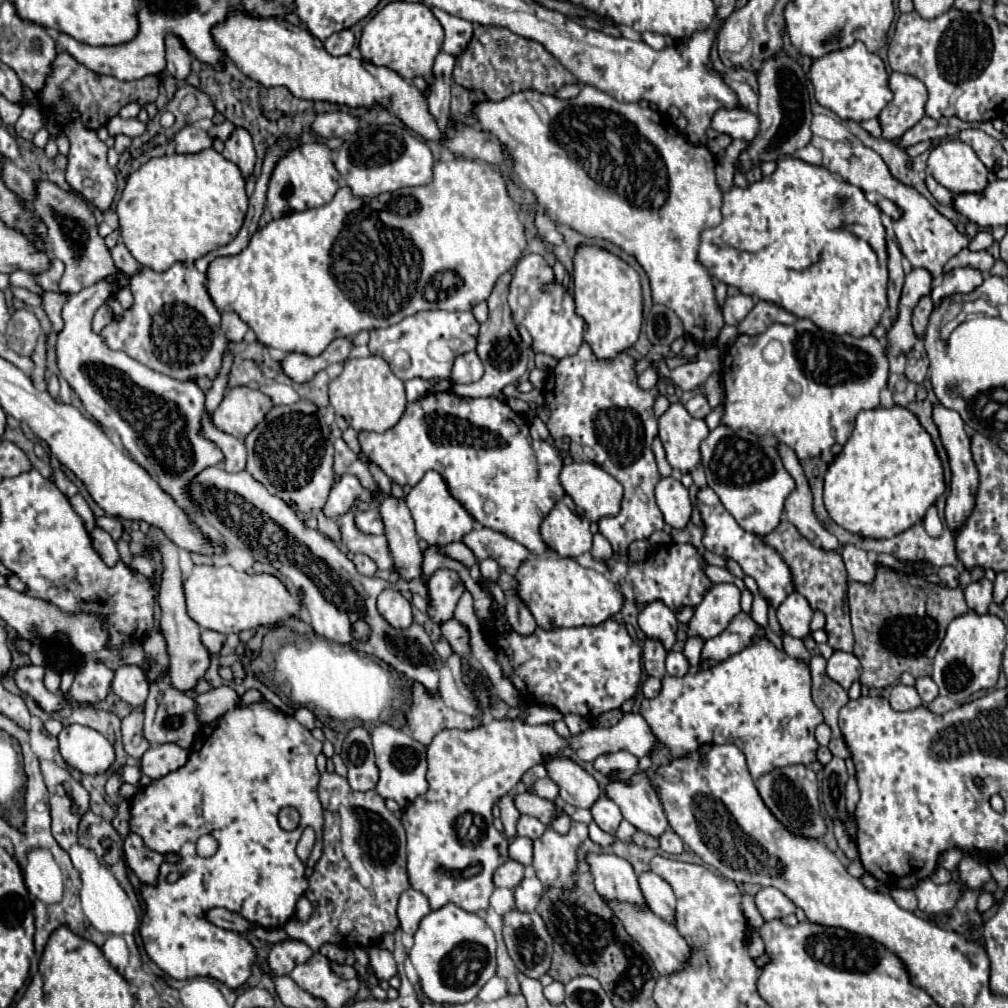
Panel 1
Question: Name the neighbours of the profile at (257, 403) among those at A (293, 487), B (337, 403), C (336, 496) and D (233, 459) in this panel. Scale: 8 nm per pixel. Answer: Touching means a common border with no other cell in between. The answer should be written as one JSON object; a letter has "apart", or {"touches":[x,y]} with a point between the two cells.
{"A":{"touches":[258,423]},"B":"apart","C":"apart","D":{"touches":[222,430]}}

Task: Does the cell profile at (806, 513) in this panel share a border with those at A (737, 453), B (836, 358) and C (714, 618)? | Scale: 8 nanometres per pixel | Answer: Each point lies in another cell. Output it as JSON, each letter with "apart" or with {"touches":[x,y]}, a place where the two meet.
{"A":{"touches":[786,472]},"B":{"touches":[790,448]},"C":"apart"}

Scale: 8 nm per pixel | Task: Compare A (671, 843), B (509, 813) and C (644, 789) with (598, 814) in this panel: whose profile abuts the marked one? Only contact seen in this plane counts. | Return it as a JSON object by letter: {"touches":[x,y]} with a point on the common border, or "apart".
{"A":"apart","B":"apart","C":{"touches":[616,804]}}

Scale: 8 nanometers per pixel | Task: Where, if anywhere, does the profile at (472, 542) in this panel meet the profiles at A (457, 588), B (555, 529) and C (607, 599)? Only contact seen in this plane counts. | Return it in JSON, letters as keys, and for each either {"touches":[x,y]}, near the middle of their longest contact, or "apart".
{"A":"apart","B":"apart","C":{"touches":[520,563]}}

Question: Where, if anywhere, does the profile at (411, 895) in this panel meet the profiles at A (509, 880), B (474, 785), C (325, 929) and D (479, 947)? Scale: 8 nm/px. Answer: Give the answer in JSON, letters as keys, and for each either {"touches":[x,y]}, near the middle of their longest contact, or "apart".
{"A":"apart","B":{"touches":[424,896]},"C":{"touches":[397,906]},"D":{"touches":[420,922]}}

